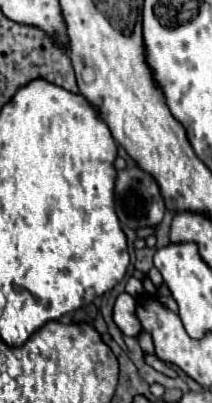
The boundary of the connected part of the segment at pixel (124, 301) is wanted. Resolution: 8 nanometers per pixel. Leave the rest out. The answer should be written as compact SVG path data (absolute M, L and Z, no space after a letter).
M121 293L113 307L113 321L127 337L137 337L141 333L141 323L137 319L137 301L129 293Z

